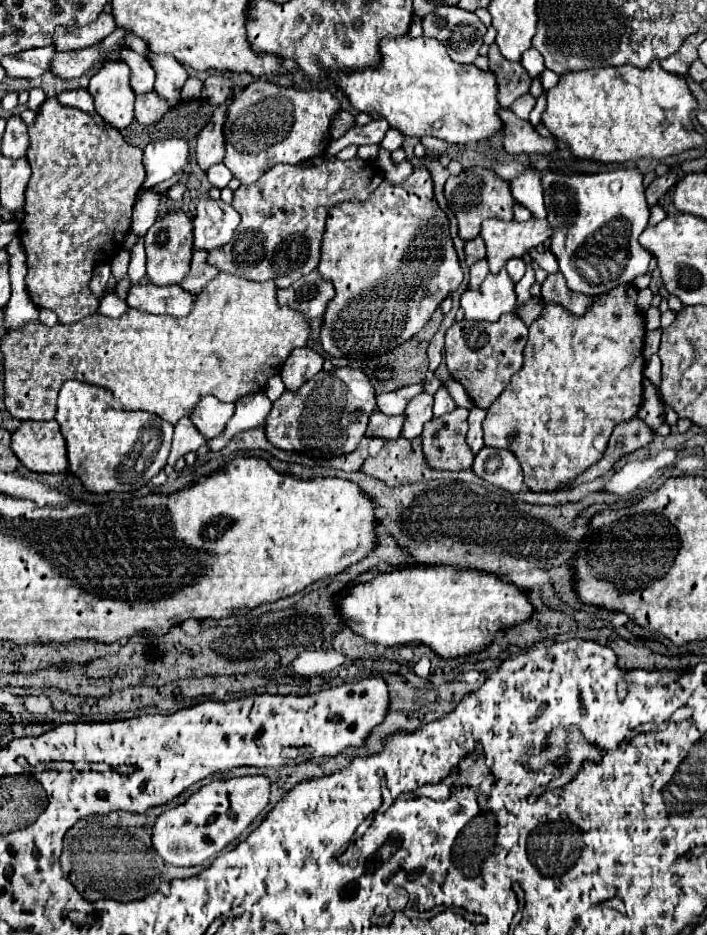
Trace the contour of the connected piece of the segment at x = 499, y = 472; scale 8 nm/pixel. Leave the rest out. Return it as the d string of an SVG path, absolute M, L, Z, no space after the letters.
M484 446L476 454L472 470L476 472L476 476L484 478L486 482L502 490L508 490L508 492L522 490L522 484L524 484L522 468L520 468L520 462L514 458L514 454L510 454L510 450Z

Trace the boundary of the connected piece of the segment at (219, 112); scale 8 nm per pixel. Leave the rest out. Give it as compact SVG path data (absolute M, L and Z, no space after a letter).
M230 96L222 106L214 110L210 122L204 126L204 130L196 138L196 160L202 170L208 170L210 166L222 162L226 154L224 120L226 120L226 110L230 108L230 102L234 102L234 96Z

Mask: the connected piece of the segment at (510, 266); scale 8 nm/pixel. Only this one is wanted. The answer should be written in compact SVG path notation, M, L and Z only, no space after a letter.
M522 258L508 260L508 262L506 262L506 270L508 270L508 274L510 274L512 282L518 282L518 280L524 276L524 270L526 270L526 266L524 266L524 260L522 260Z

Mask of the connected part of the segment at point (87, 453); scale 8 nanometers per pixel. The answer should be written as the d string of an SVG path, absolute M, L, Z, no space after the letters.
M66 382L60 390L58 396L58 410L56 410L56 420L62 428L62 436L68 446L68 462L70 462L70 472L76 474L86 490L90 492L132 492L138 490L140 486L148 484L152 476L156 476L160 470L164 470L168 454L170 454L170 444L172 444L172 432L174 426L156 414L150 412L132 412L132 410L114 410L110 408L112 394L106 388L98 388L92 384L82 384L82 382Z

